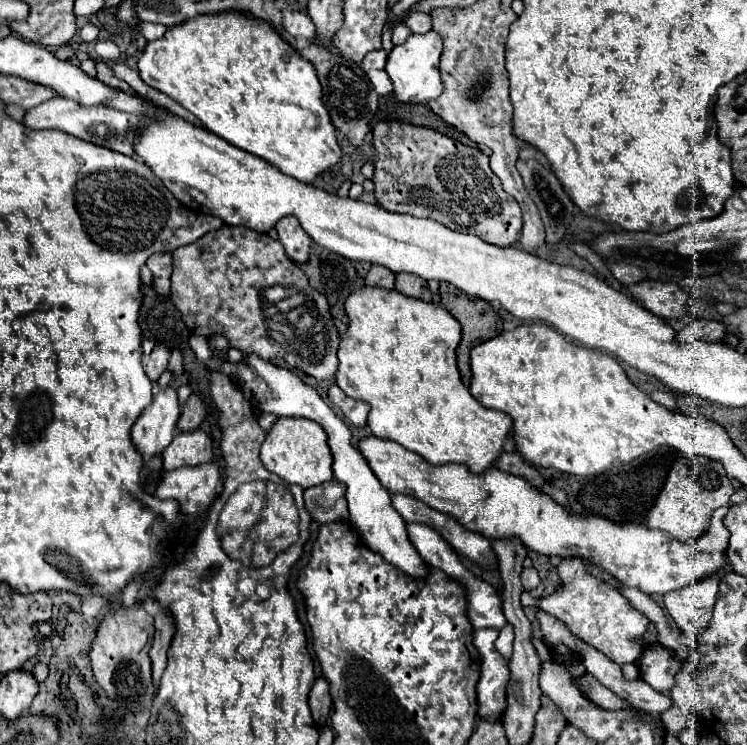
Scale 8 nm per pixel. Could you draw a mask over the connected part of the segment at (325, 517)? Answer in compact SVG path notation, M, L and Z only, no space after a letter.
M335 481L305 489L305 507L309 515L319 523L341 521L349 517L347 501L345 501L345 487L339 483L337 493L335 493Z

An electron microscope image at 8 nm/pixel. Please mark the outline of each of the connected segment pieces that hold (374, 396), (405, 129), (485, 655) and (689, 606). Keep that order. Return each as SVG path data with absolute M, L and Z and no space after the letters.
M363 287L349 295L345 313L349 317L349 329L341 337L337 353L337 385L349 397L371 405L369 427L373 435L403 443L403 447L419 453L431 465L461 463L477 475L491 469L503 453L503 443L509 437L513 421L501 411L485 409L463 385L455 363L455 349L461 341L459 321L435 303L405 297L395 289L387 291L377 287Z
M379 121L373 125L373 147L375 147L375 199L387 211L409 213L413 217L431 217L437 223L455 229L467 231L485 239L497 247L511 247L519 241L521 235L521 207L517 205L507 191L503 191L499 177L489 167L489 157L479 149L469 147L449 135L443 135L431 127L411 125L403 121Z
M481 629L475 631L473 639L473 643L481 653L481 677L477 683L479 715L487 721L501 719L503 711L507 709L505 689L509 681L509 667L493 645L497 635L499 635L497 629Z
M719 573L707 575L707 579L701 579L691 587L671 591L665 595L665 607L669 615L673 617L677 627L693 641L701 635L701 631L707 627L711 619L717 585Z

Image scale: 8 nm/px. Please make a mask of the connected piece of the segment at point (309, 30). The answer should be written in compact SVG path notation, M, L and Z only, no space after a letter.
M285 9L283 11L283 27L297 39L307 39L307 41L315 41L315 35L317 35L317 29L315 29L315 23L299 13L299 11L289 11Z

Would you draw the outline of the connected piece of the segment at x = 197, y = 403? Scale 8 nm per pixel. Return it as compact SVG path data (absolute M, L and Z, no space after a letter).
M191 395L187 399L187 403L181 407L181 417L179 417L177 427L181 431L193 431L203 423L203 419L205 419L205 405L203 405L201 397Z

